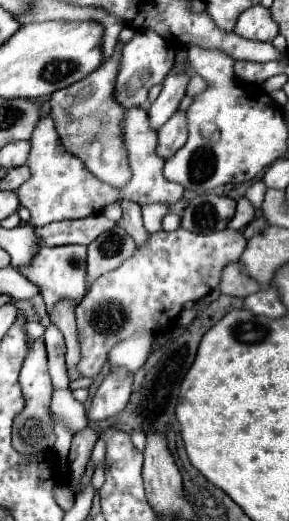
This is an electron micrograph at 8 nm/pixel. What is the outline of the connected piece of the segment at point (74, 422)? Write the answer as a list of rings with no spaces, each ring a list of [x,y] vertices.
[[[53,389],[51,395],[51,411],[59,415],[73,433],[81,431],[87,425],[85,407],[73,399],[71,389]]]

